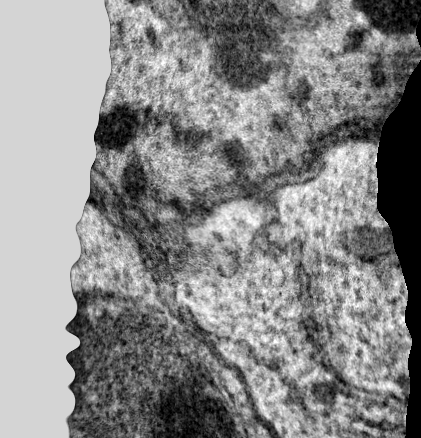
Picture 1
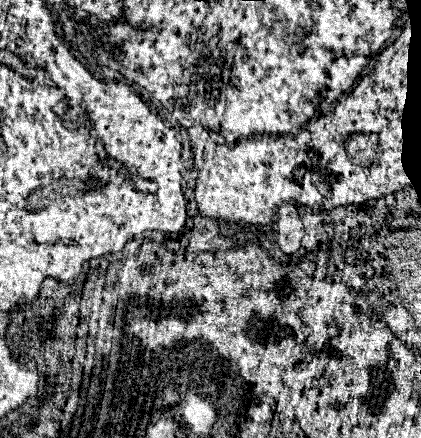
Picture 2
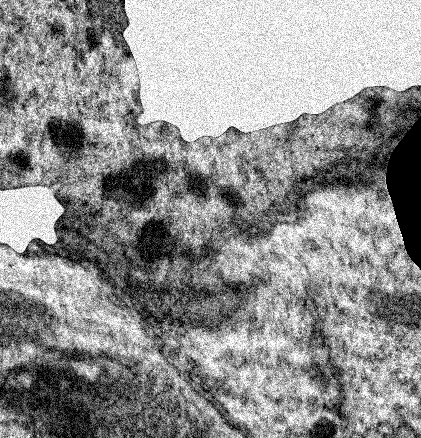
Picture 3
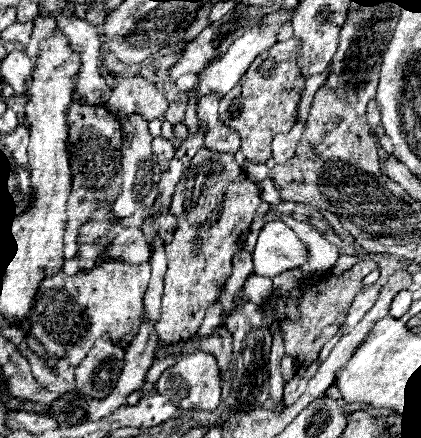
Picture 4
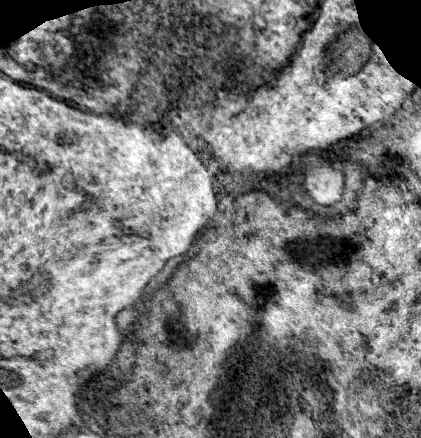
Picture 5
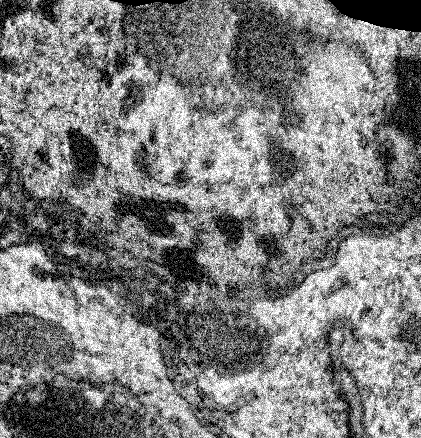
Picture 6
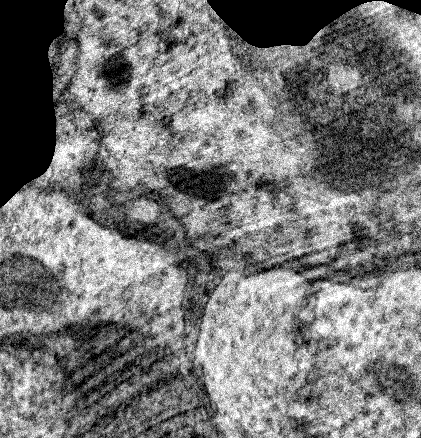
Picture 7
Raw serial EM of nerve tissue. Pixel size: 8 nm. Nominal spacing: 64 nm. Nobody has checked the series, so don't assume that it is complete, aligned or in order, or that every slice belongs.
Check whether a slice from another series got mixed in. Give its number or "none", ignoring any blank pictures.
4

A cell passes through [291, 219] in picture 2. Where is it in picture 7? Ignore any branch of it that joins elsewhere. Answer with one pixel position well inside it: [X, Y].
[145, 211]

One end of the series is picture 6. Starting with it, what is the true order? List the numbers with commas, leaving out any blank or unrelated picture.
6, 3, 1, 7, 5, 2

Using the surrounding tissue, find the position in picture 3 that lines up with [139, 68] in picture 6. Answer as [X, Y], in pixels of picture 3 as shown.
[108, 47]

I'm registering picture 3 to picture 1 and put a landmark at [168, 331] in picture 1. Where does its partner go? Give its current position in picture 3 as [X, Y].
[176, 391]

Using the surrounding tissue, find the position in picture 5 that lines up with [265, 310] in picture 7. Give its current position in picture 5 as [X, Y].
[171, 216]

